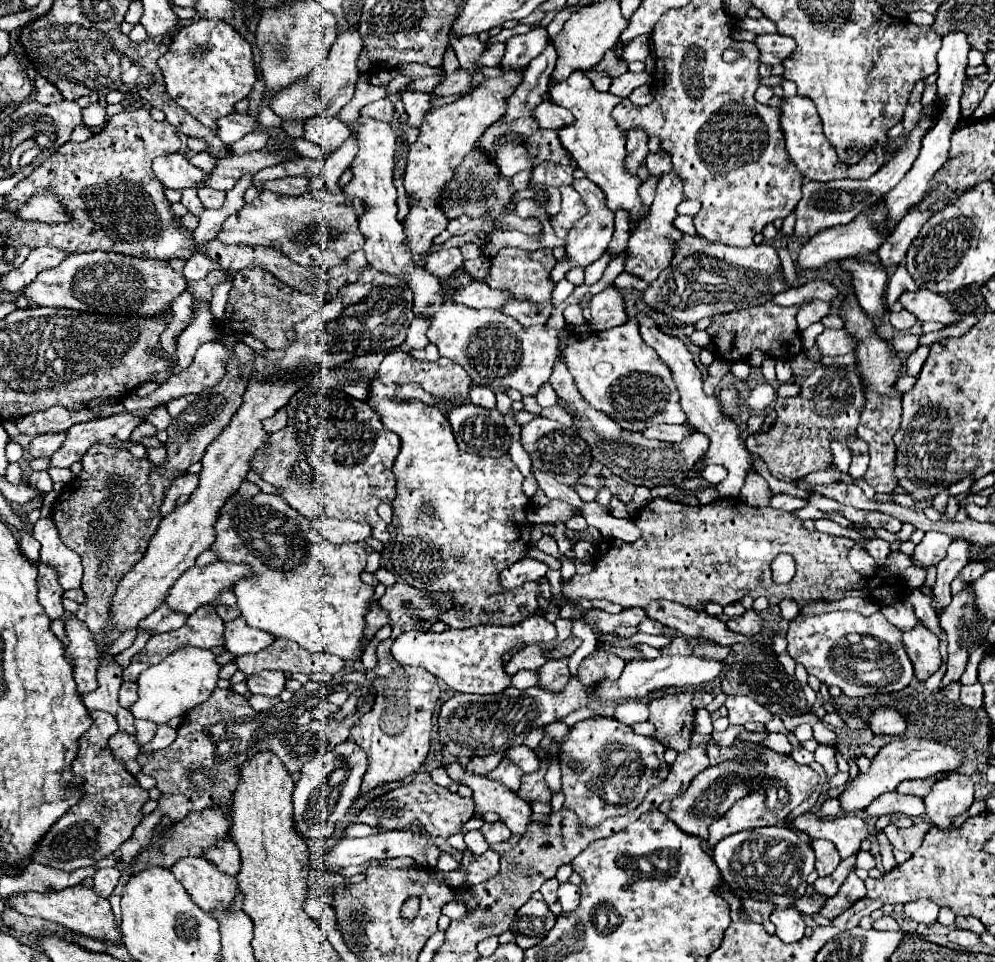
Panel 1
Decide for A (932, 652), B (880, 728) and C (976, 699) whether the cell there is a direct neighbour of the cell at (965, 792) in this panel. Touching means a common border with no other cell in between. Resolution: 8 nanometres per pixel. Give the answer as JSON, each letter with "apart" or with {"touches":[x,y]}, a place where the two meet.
{"A":"apart","B":"apart","C":"apart"}

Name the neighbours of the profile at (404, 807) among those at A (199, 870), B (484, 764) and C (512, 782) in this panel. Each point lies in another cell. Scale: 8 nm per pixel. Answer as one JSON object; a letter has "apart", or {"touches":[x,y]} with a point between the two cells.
{"A":"apart","B":"apart","C":"apart"}

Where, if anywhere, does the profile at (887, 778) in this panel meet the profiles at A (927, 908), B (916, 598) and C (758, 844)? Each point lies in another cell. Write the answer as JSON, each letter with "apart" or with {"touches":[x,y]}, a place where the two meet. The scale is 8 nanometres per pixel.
{"A":"apart","B":"apart","C":"apart"}

